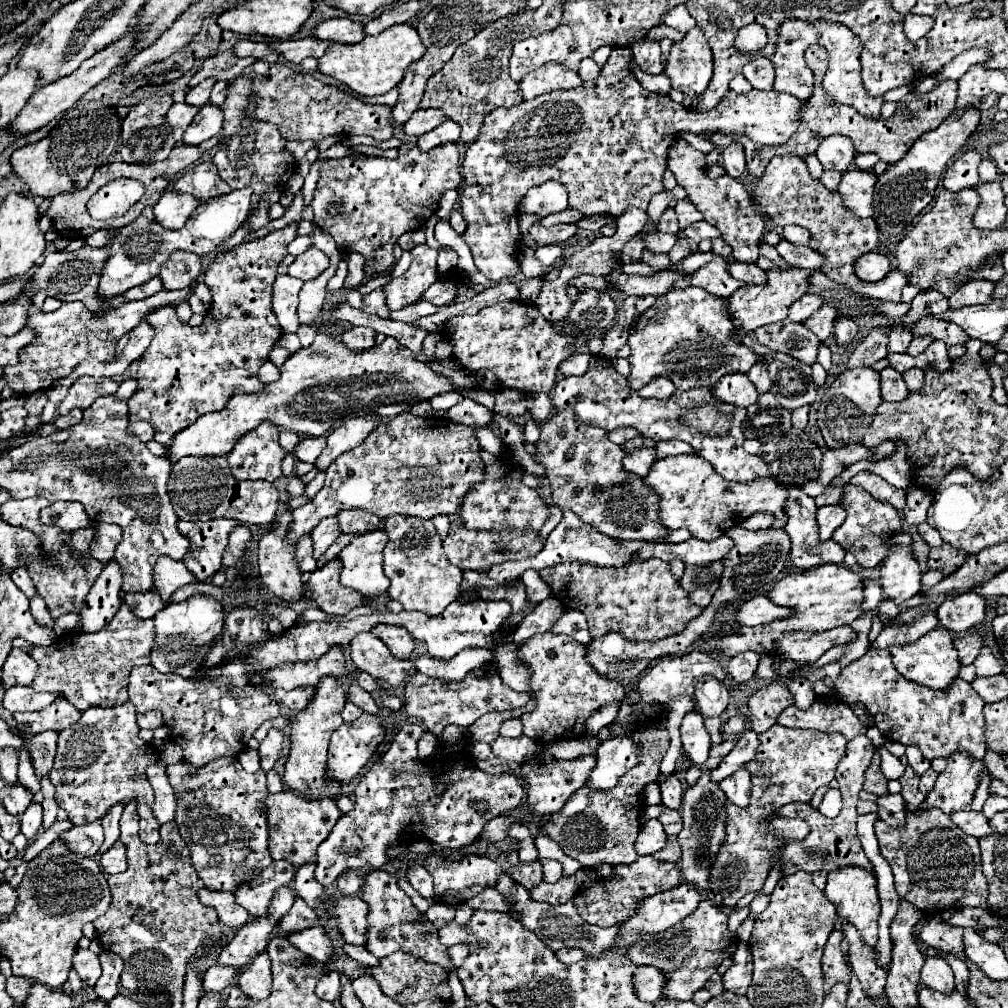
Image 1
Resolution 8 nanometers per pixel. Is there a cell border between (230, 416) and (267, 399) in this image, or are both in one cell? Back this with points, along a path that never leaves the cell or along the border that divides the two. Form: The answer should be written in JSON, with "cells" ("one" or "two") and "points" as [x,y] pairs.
{"cells":"one","points":[[249,413]]}

